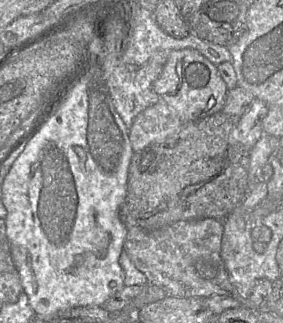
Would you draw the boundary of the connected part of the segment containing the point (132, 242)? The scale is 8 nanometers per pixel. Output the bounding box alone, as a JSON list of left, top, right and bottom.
[124,218,238,299]

